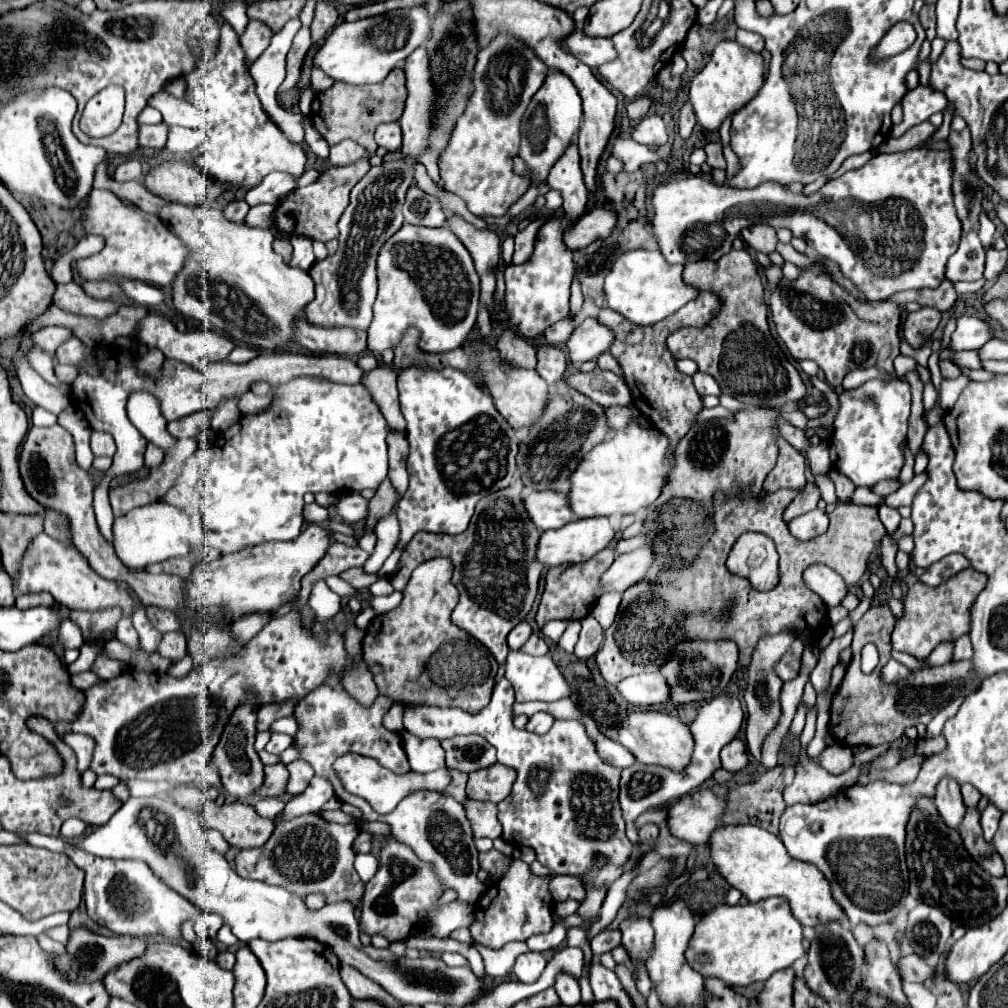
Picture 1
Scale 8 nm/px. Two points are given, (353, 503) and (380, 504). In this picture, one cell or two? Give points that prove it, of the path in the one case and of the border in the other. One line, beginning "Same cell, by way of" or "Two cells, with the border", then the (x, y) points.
Two cells, with the border (362, 525), (366, 517), (366, 508), (368, 508), (368, 501)

